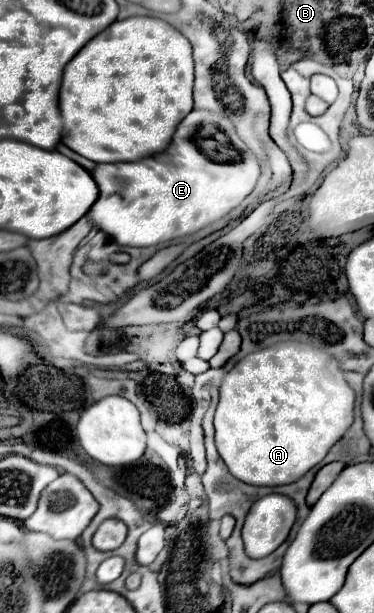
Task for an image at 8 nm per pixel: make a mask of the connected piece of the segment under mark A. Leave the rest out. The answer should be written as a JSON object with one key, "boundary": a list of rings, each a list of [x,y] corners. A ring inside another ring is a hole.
{"boundary":[[[280,341],[274,343],[270,347],[258,349],[254,353],[248,353],[246,357],[242,357],[234,369],[224,377],[222,385],[220,385],[220,401],[216,407],[216,415],[214,415],[214,427],[216,427],[216,447],[220,457],[224,459],[224,463],[228,465],[228,469],[232,471],[232,475],[244,483],[250,485],[286,485],[286,483],[294,483],[300,477],[304,477],[304,473],[308,473],[314,465],[318,465],[326,453],[332,449],[334,443],[338,443],[342,439],[342,435],[350,429],[352,421],[354,421],[354,401],[356,401],[356,393],[354,389],[348,385],[348,381],[344,379],[344,369],[338,365],[338,361],[324,349],[312,345],[312,343],[304,343],[304,341]]]}

